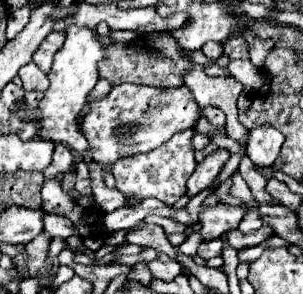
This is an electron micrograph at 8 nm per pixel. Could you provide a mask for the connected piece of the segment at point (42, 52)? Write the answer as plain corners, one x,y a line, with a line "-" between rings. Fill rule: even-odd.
51,32
51,34
41,42
41,46
35,50
33,62
37,62
37,66
41,66
43,72
49,72
49,70
51,70
51,64
53,64
53,56
55,56
55,52
61,48
63,42
65,42
65,34
63,34
63,32

